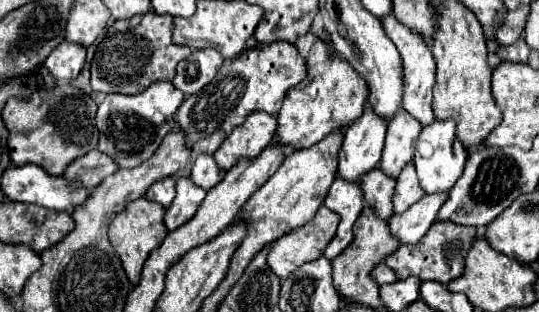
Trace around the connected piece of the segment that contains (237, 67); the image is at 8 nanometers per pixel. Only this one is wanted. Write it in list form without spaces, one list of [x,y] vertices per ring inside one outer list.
[[[287,42],[265,44],[241,52],[237,58],[225,60],[219,74],[201,92],[183,100],[177,110],[177,124],[185,134],[185,146],[195,154],[215,154],[219,144],[245,122],[251,112],[263,110],[277,116],[287,90],[307,76],[303,56]]]

